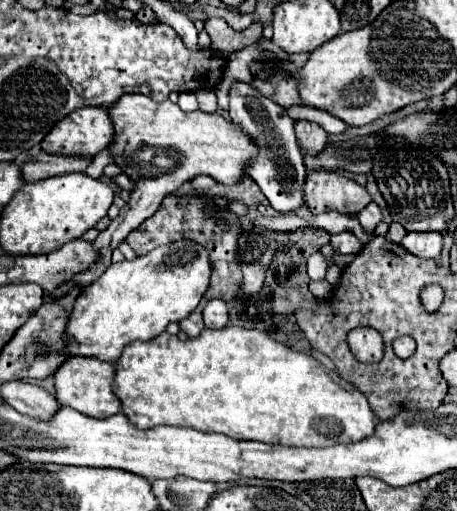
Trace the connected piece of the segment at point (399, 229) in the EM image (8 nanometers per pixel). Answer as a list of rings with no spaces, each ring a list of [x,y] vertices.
[[[393,222],[391,226],[389,226],[389,232],[385,234],[385,240],[389,240],[389,242],[395,242],[395,244],[399,244],[401,240],[403,240],[403,236],[405,236],[407,232],[405,232],[405,228],[401,226],[401,224],[397,224],[397,222]]]

